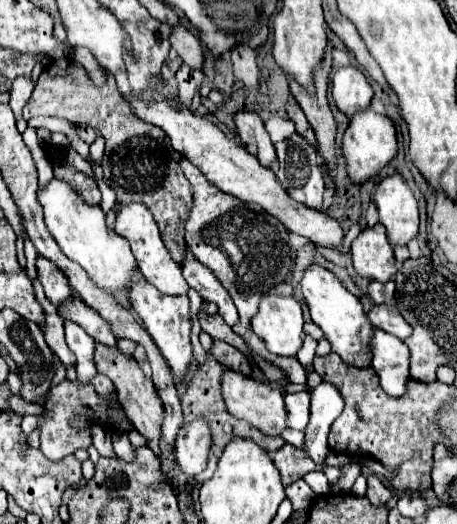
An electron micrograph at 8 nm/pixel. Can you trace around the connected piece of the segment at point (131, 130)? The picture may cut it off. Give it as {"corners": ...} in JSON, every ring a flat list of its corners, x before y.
{"corners":[[68,58,56,60,40,74,22,116,25,120,32,116,58,116,68,122,92,126,98,130,106,138,106,152,102,158,104,180,118,196,118,210,132,202,144,204,152,212,174,262,182,264,186,260,184,222,188,218,188,206,192,200,188,180,182,174,180,164,172,160,164,142,164,132,152,124,140,122,132,110,124,106,124,100,120,98,116,82,110,74,104,88,94,88,92,80,80,64]]}

